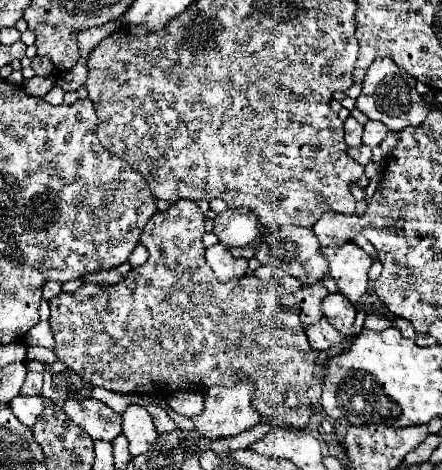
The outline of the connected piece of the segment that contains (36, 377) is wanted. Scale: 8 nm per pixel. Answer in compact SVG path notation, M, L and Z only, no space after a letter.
M28 372L20 394L40 394L40 392L42 392L42 372Z

